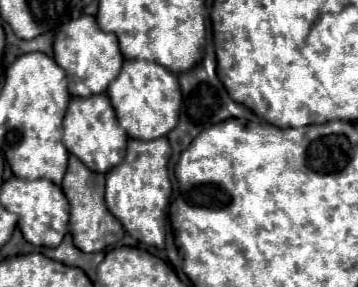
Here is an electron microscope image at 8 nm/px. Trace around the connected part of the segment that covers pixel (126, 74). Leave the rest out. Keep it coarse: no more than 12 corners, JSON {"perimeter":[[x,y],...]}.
{"perimeter":[[127,59],[107,97],[133,139],[165,137],[178,123],[177,77]]}

